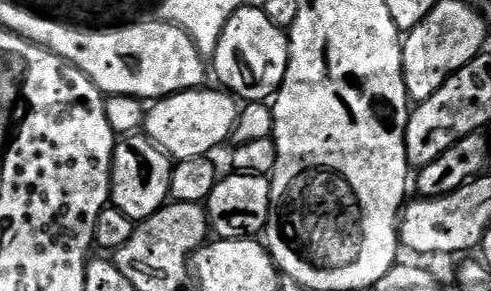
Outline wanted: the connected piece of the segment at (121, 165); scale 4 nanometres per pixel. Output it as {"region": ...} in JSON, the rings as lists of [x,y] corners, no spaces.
{"region":[[[135,132],[121,137],[112,157],[111,205],[126,212],[126,216],[130,216],[138,224],[145,218],[154,216],[154,212],[158,212],[169,201],[173,165],[173,159],[143,133]]]}

